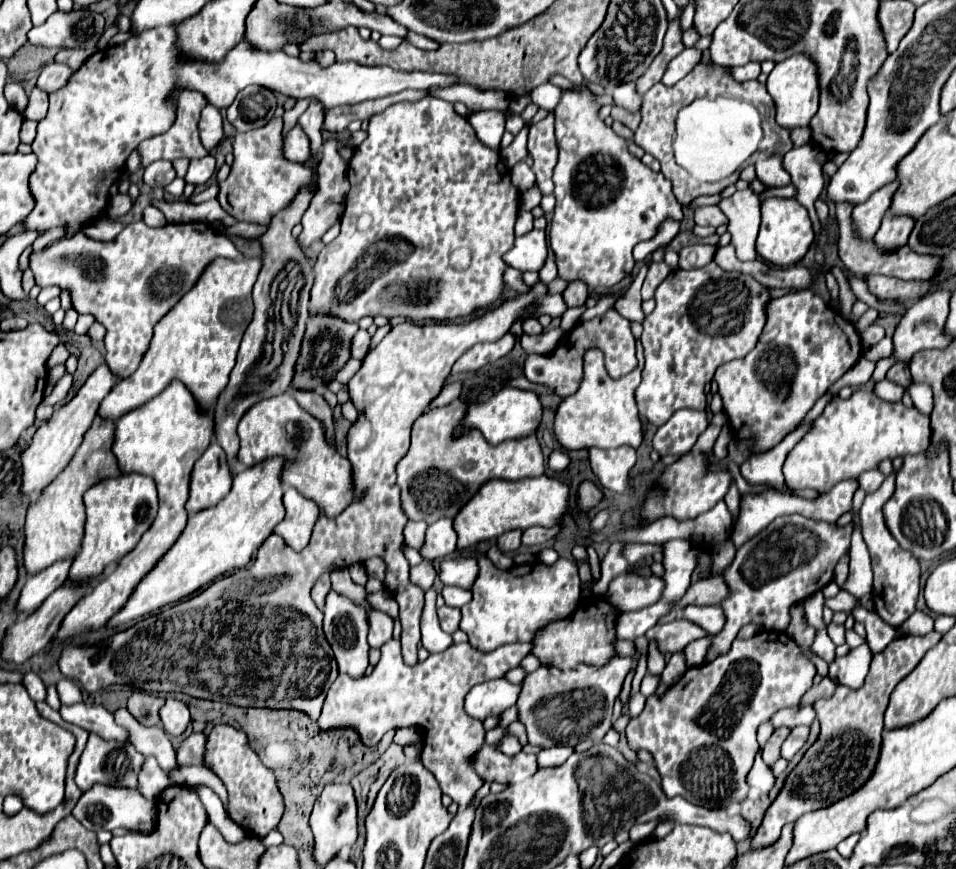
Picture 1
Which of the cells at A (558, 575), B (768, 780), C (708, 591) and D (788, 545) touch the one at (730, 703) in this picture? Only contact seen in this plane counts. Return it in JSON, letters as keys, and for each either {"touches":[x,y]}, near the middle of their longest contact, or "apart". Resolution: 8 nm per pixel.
{"A":"apart","B":{"touches":[750,770]},"C":"apart","D":{"touches":[722,653]}}

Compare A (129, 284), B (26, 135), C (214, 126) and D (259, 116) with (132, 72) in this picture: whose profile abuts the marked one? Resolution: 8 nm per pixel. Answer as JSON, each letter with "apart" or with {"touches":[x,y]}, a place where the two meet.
{"A":{"touches":[73,233]},"B":{"touches":[36,132]},"C":{"touches":[213,105]},"D":{"touches":[248,86]}}

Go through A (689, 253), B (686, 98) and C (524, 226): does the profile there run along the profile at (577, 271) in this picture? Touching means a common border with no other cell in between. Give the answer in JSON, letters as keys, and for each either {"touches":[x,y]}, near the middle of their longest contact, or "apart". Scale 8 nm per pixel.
{"A":"apart","B":{"touches":[671,188]},"C":"apart"}

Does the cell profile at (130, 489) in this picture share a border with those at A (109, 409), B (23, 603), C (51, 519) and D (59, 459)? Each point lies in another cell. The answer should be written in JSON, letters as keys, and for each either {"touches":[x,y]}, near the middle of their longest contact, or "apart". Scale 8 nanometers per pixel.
{"A":"apart","B":{"touches":[68,571]},"C":{"touches":[85,511]},"D":"apart"}

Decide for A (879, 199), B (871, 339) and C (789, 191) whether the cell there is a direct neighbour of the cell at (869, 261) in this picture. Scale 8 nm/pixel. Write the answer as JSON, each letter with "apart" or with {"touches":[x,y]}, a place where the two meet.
{"A":{"touches":[853,229]},"B":"apart","C":"apart"}

